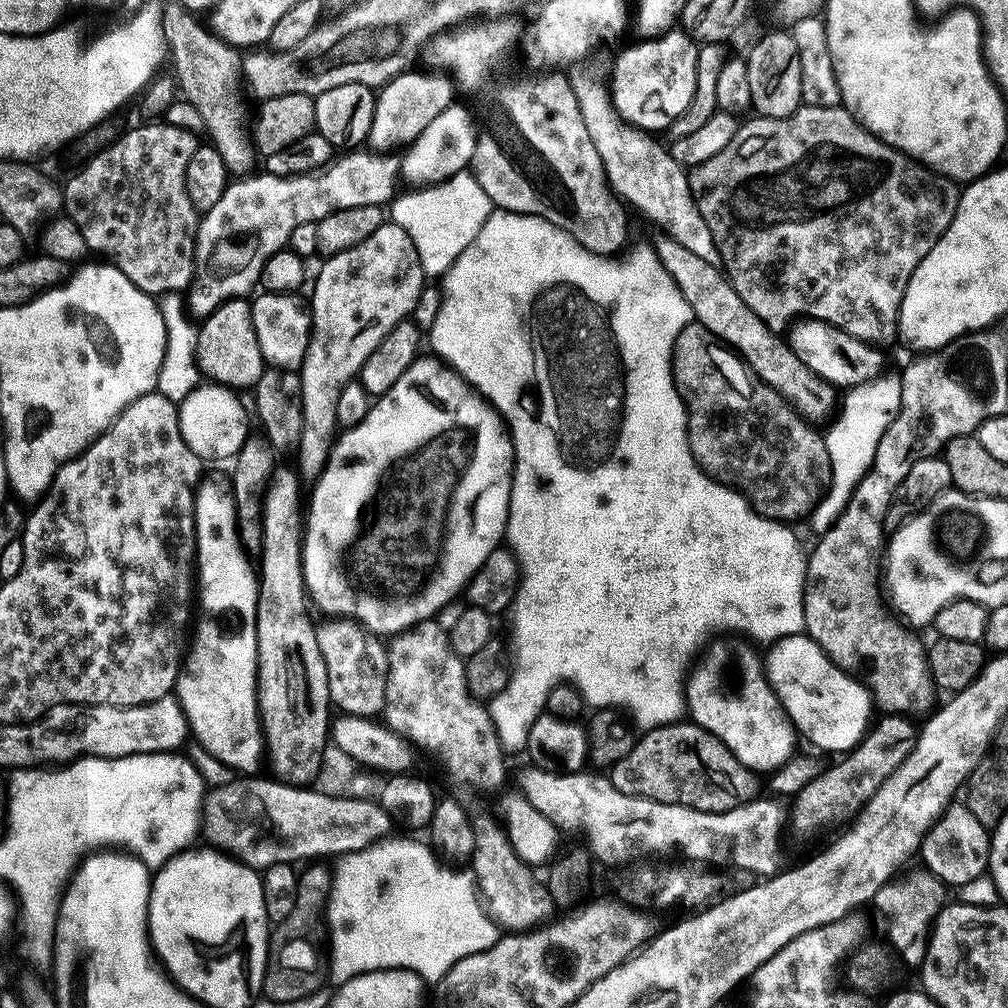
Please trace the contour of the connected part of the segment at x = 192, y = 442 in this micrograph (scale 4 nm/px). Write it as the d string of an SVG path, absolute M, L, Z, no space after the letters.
M198 386L188 395L187 399L179 401L178 411L180 414L180 429L182 430L182 438L186 438L186 446L190 446L190 450L194 450L194 454L198 454L201 461L208 460L228 460L231 461L237 453L240 452L241 445L248 438L250 429L248 429L248 416L250 420L250 412L244 409L244 404L239 400L237 393L233 389L223 386L208 386L212 388L204 388Z

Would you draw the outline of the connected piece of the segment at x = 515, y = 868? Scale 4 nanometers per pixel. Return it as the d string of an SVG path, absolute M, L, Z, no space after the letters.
M500 826L496 829L481 827L478 836L470 868L473 868L471 871L479 895L492 919L504 930L532 930L543 925L552 916L551 912L554 912L551 895L541 881L540 884L536 881L532 873L535 871L512 848L505 829Z

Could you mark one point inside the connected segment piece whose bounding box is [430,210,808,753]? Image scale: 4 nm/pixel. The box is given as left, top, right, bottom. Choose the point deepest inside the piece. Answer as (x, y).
(630, 556)

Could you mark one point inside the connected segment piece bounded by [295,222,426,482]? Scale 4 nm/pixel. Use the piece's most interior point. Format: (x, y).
(360, 295)

